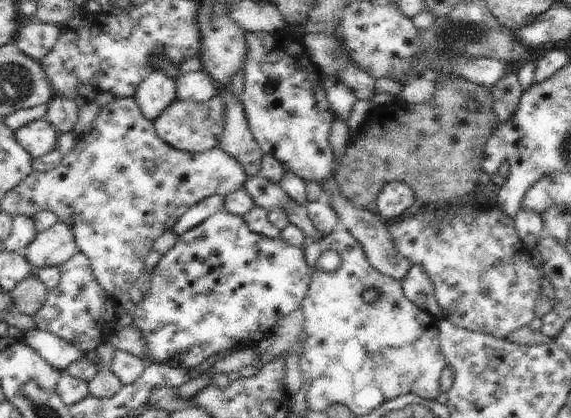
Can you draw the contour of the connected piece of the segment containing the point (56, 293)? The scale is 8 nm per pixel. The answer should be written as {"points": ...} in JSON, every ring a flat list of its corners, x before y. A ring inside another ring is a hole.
{"points":[[77,252,58,268,59,283,47,292,44,304,34,313,32,319,39,330,47,330,61,337,86,354,96,350,115,333,119,309,110,293,95,281,91,262,83,252]]}

